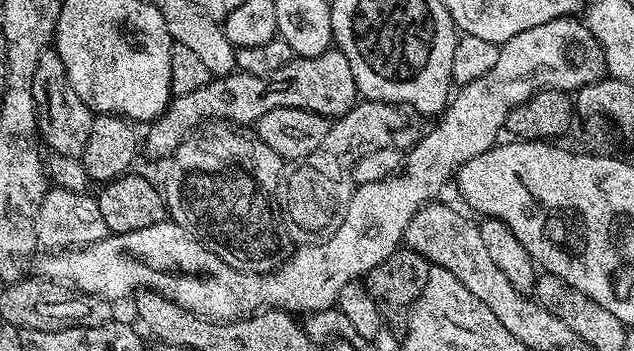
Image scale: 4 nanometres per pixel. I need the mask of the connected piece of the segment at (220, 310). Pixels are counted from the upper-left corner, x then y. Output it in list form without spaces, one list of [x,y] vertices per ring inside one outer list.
[[[573,16],[556,18],[547,24],[539,24],[539,28],[527,28],[527,32],[519,32],[519,36],[500,43],[500,47],[499,60],[493,65],[491,72],[479,76],[479,80],[471,80],[471,84],[460,87],[452,95],[444,114],[434,121],[437,123],[434,124],[433,130],[426,129],[422,133],[418,142],[404,155],[403,165],[396,174],[392,174],[390,178],[375,180],[375,184],[357,186],[351,196],[347,216],[343,216],[343,224],[339,224],[335,233],[321,242],[309,244],[303,252],[290,254],[285,262],[271,273],[252,274],[231,268],[231,264],[223,264],[223,260],[215,256],[211,248],[204,246],[197,238],[192,238],[186,230],[179,228],[179,224],[166,220],[151,224],[151,228],[139,228],[139,232],[110,234],[108,238],[72,250],[42,253],[40,277],[71,286],[84,294],[94,294],[110,300],[125,298],[128,294],[133,296],[142,290],[155,290],[164,298],[195,312],[200,318],[215,322],[235,322],[266,308],[288,310],[297,316],[334,309],[343,288],[364,279],[376,266],[383,264],[387,256],[397,251],[415,212],[434,201],[440,195],[437,193],[448,182],[450,185],[457,169],[467,164],[467,160],[498,145],[511,108],[515,108],[531,95],[538,94],[540,90],[575,92],[581,86],[597,82],[606,73],[605,53],[601,51],[597,37],[591,33],[584,21]]]

